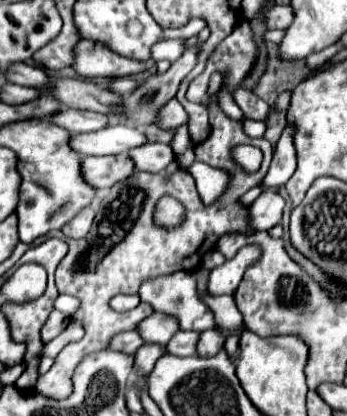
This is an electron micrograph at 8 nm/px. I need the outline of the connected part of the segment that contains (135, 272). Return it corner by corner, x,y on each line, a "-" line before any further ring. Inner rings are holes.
241,20
237,24
237,28
215,48
213,56
207,62
205,72
201,76
197,76
189,84
189,90
187,90
187,98
191,102
199,102
199,104
207,106
209,124
211,124
209,138
195,146
195,154
199,156
201,162
205,162
213,168
223,168
233,176
229,190
215,204
205,206
201,202
197,188
195,188
195,180
185,170
177,170
173,176
169,176
169,180
165,180
165,174
135,172
133,176
129,176
129,180
123,180
121,184
115,184
111,188
111,196
105,198
105,204
101,204
97,218
95,218
95,224
85,240
69,240
67,236
63,236
61,230
49,232
45,236
45,238
61,238
69,246
69,252
65,254
65,258
57,266
55,280
57,280
57,288
61,294
73,294
81,300
81,308
73,314
73,320
83,322
85,338
81,342
69,344
61,350
61,354
55,358
53,368
47,374
43,374
37,380
37,384
33,386
35,392
41,392
43,396
49,396
49,398
67,398
73,392
71,378
73,378
77,364
85,356
89,356
91,352
107,350
111,338
117,336
119,332
127,332
127,330
137,328
137,322
141,322
143,316
117,314
109,306
109,300
115,294
137,294
139,286
145,280
157,278
161,274
177,272
177,270
195,270
195,266
201,262
201,256
215,246
215,242
221,238
221,234
229,234
229,232
243,232
245,234
247,208
241,206
237,200
265,178
265,172
269,170
269,164
271,164
273,148
271,148
269,140
265,140
263,137
250,138
247,136
243,132
243,120
231,120
219,108
219,92
207,94
207,86
209,86
211,74
219,72
223,76
221,88
227,88
227,92
233,94
241,86
241,82
247,78
247,74
253,70
253,62
257,60
257,54
259,54
259,46
253,38
253,30
251,30
247,20
-
243,144
257,146
259,150
263,150
263,166
253,174
243,172
239,168
239,164
231,158
231,150
235,146
-
163,194
171,194
187,208
187,220
179,228
167,230
167,228
157,228
153,224
153,208
155,208
155,202
-
111,202
119,202
119,206
113,206
-
99,218
105,218
105,222
101,226
99,226
-
99,250
107,250
107,254
101,260
99,260

